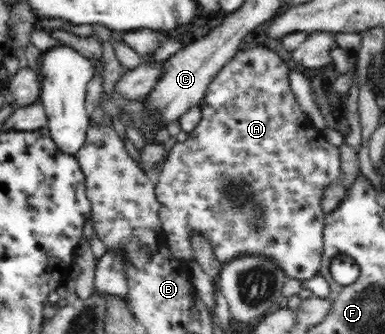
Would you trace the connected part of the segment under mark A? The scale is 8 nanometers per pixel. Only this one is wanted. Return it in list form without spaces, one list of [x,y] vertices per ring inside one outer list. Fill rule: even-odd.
[[[251,44],[252,48],[239,49],[234,58],[231,58],[222,70],[212,79],[206,90],[204,98],[199,104],[201,119],[197,127],[189,132],[184,143],[176,142],[170,149],[168,159],[163,163],[162,171],[155,178],[155,193],[159,204],[159,216],[162,221],[162,229],[167,246],[172,256],[180,261],[189,262],[191,258],[190,238],[194,234],[200,234],[206,238],[213,249],[216,259],[220,263],[232,262],[238,256],[263,256],[270,258],[278,264],[278,268],[287,278],[297,278],[299,281],[310,280],[319,274],[324,251],[324,226],[325,213],[322,211],[322,194],[329,184],[332,184],[340,176],[340,151],[339,147],[330,144],[325,139],[322,131],[314,127],[306,113],[303,113],[298,105],[298,100],[290,89],[286,61],[274,50],[260,44]]]

